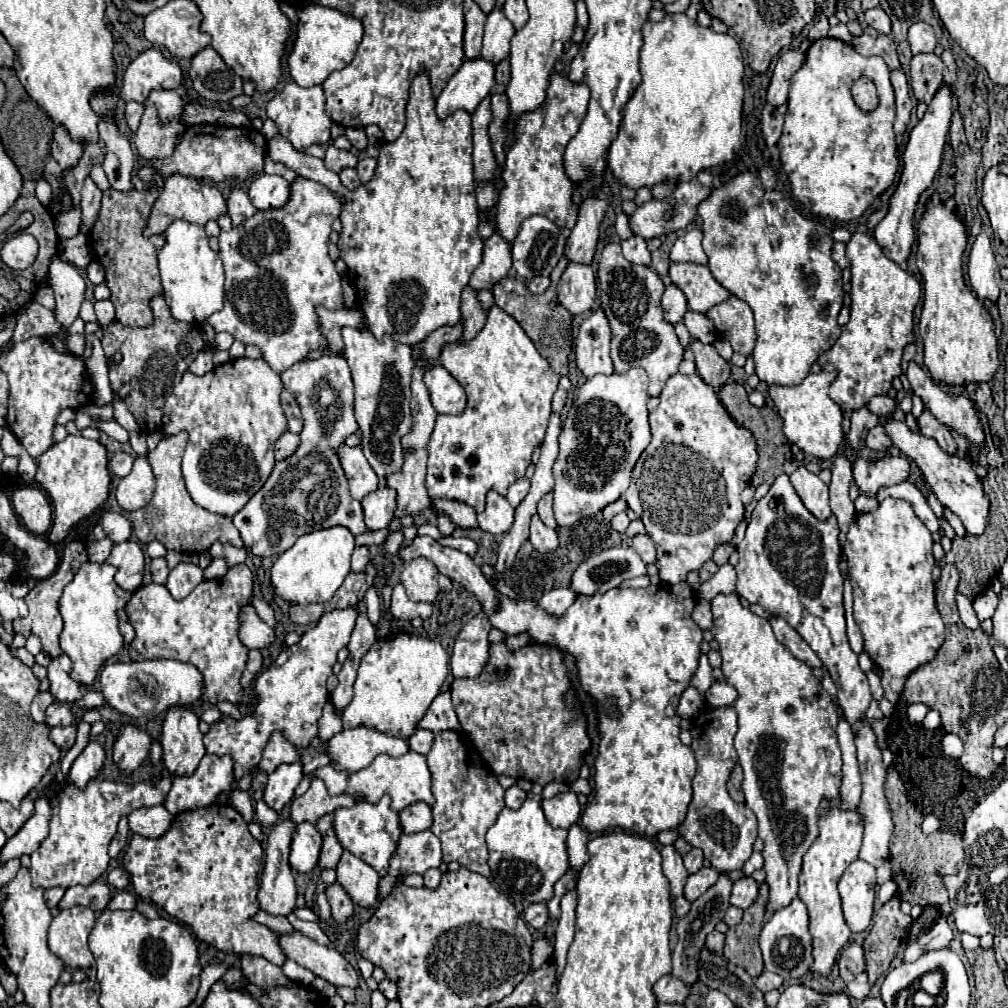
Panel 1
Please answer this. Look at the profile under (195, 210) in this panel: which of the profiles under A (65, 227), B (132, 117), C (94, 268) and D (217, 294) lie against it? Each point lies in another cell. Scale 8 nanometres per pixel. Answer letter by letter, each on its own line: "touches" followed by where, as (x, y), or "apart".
A: apart
B: apart
C: apart
D: touches (185, 221)

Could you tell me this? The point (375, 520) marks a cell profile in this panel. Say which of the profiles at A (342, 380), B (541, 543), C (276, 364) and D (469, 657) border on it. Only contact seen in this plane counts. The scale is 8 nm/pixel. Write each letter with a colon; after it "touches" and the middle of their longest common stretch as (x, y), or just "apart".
A: touches (363, 517)
B: apart
C: apart
D: apart

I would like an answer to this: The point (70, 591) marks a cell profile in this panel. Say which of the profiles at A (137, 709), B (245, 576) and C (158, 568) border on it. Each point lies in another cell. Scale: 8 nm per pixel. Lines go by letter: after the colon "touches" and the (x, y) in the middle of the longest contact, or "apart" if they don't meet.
A: touches (100, 671)
B: touches (127, 601)
C: apart

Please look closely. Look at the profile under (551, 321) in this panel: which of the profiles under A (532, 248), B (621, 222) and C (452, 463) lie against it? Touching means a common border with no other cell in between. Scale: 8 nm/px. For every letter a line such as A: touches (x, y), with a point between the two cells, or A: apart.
A: touches (556, 265)
B: apart
C: touches (529, 338)

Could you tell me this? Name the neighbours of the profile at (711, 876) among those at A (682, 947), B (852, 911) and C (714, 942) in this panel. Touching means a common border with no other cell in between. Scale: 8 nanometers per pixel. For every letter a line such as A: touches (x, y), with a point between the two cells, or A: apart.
A: touches (706, 889)
B: apart
C: apart

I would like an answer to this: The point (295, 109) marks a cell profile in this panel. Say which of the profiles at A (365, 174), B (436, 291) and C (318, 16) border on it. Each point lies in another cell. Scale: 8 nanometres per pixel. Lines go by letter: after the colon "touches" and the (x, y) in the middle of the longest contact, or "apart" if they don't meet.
A: apart
B: touches (290, 142)
C: touches (306, 86)

